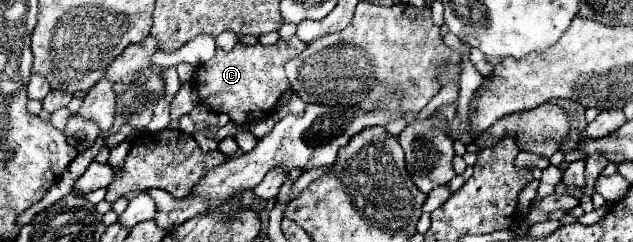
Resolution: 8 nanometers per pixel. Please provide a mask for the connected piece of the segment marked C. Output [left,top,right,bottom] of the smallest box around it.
[195,37,307,123]

